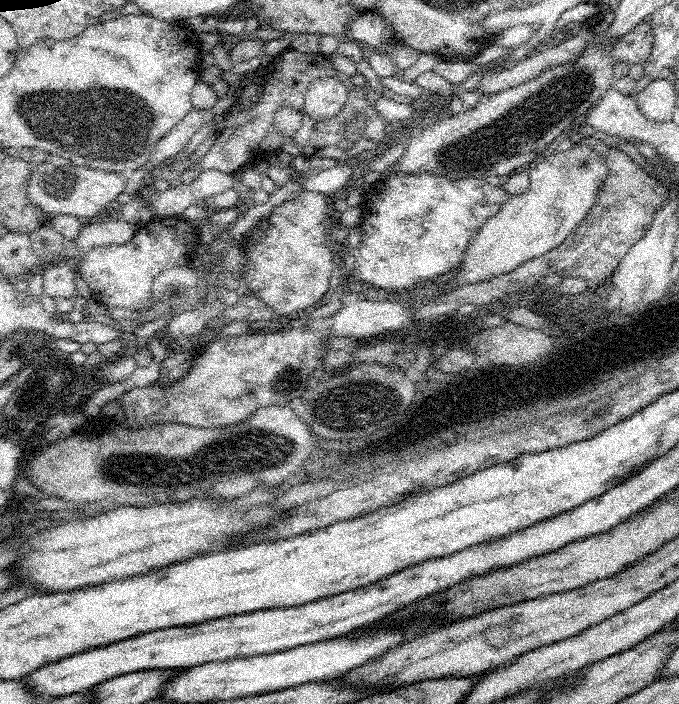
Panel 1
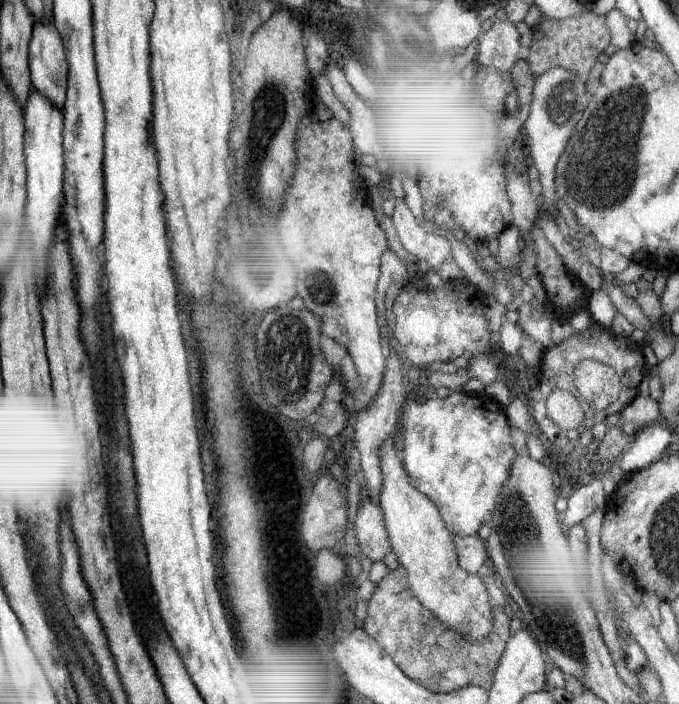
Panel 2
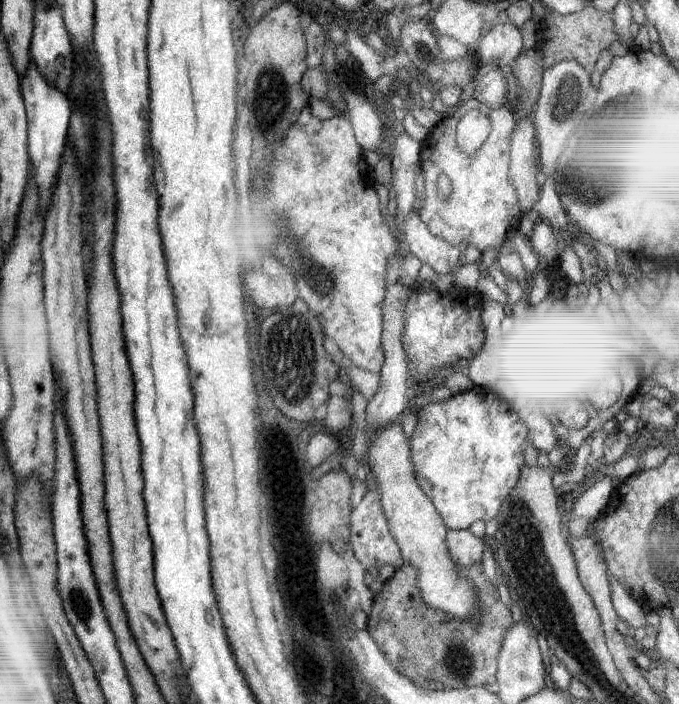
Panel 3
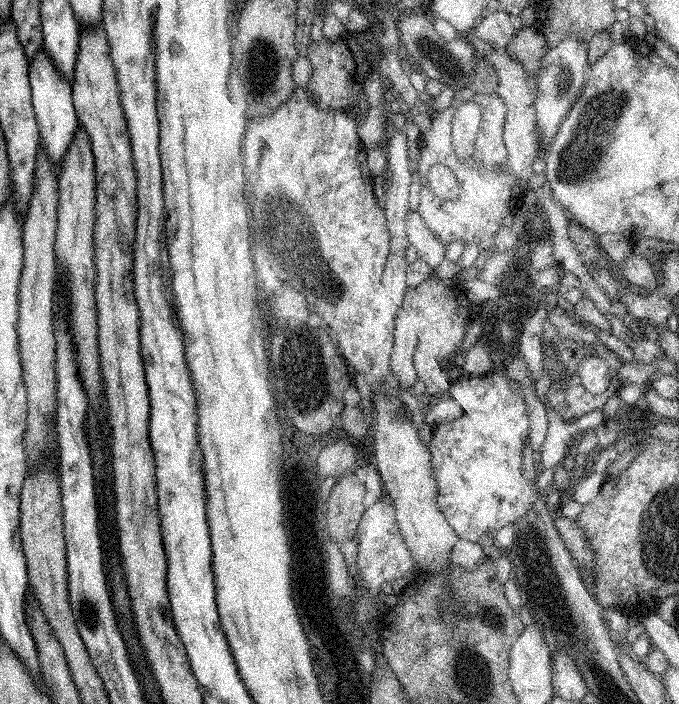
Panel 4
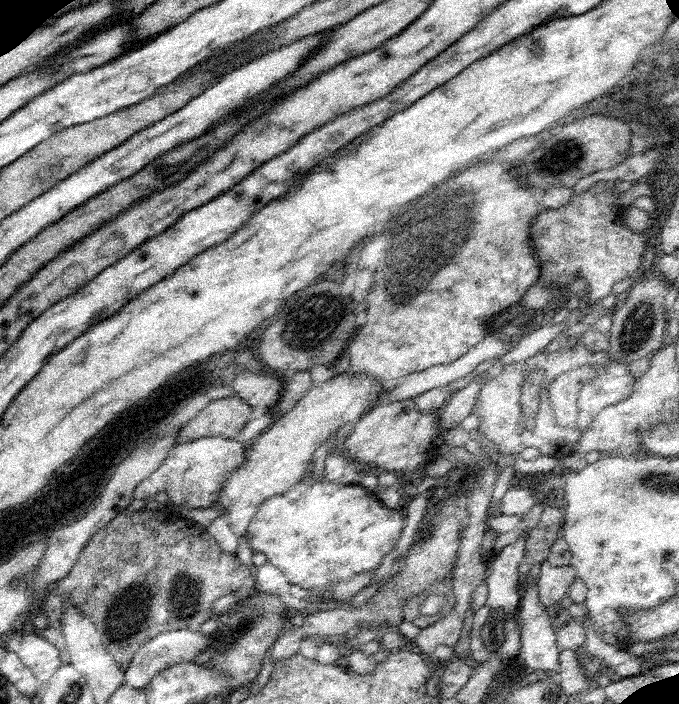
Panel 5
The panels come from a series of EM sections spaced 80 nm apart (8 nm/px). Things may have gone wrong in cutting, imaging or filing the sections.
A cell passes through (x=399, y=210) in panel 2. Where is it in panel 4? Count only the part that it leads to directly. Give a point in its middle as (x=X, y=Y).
(x=430, y=250)

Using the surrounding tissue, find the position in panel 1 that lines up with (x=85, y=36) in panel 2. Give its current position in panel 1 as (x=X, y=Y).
(x=76, y=660)

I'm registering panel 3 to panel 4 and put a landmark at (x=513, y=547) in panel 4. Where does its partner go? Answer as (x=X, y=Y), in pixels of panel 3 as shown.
(x=504, y=535)

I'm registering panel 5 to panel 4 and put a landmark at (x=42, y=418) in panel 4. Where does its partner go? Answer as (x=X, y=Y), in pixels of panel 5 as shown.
(x=146, y=108)

